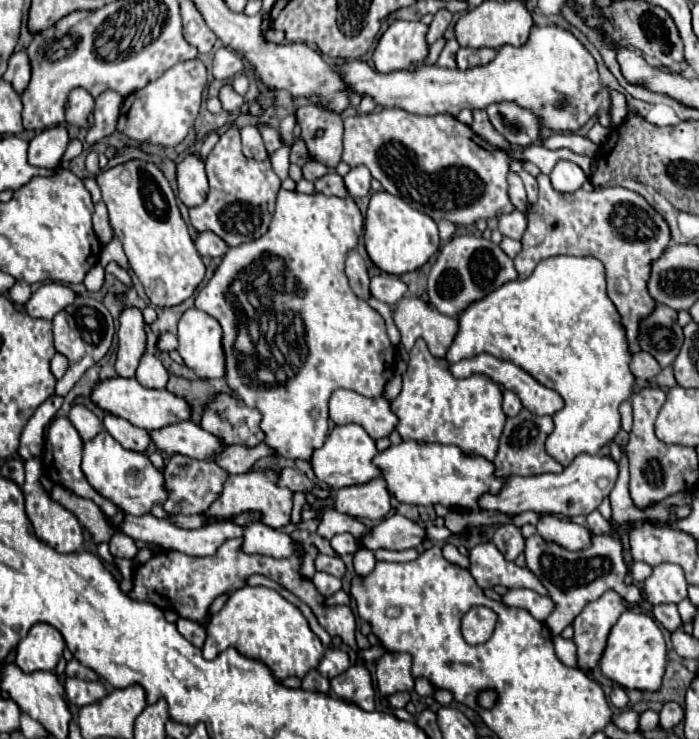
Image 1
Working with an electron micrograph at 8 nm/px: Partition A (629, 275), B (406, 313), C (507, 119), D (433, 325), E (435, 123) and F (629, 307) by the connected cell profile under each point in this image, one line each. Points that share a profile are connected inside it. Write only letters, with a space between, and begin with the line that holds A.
A F
B D
C
E

